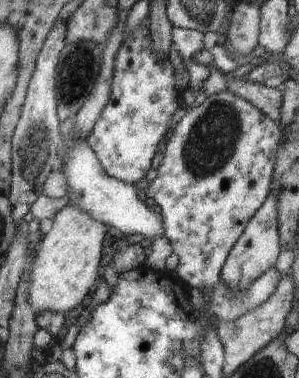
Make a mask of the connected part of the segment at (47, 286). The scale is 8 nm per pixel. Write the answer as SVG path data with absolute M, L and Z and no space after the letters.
M67 203L58 211L37 245L36 257L30 269L28 301L36 315L46 311L66 314L66 311L82 303L98 277L107 227L101 221L94 221L89 213L72 203Z

